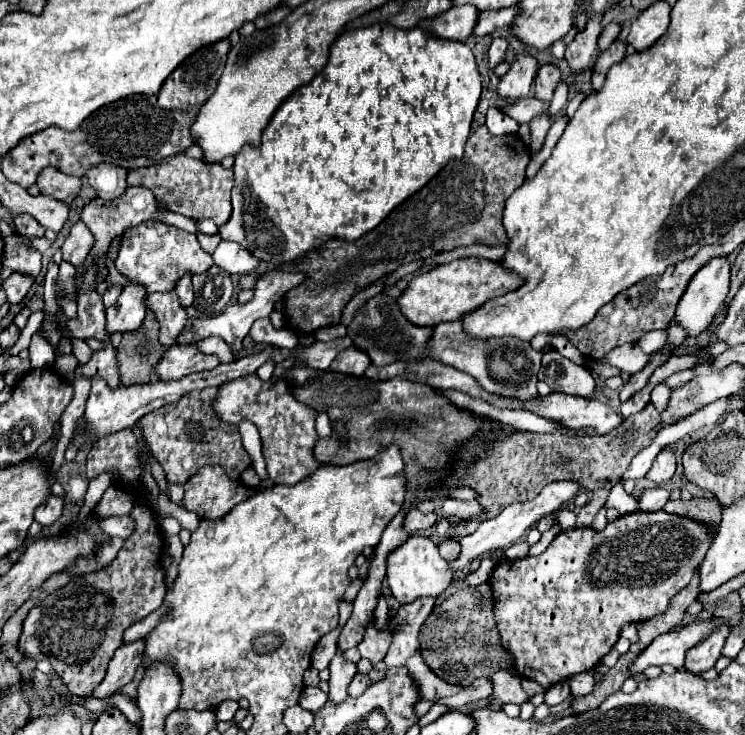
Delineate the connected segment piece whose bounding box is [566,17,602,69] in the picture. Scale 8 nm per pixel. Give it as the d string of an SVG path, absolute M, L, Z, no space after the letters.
M602 17L592 19L588 29L582 35L578 35L570 45L566 45L566 61L572 69L590 67L592 53L596 49L596 41L600 35L600 21L602 21Z

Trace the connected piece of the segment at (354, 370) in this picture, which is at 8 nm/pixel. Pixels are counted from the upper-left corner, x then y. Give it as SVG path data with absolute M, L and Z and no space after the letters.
M354 347L354 349L344 349L338 353L338 357L332 361L330 369L332 371L340 371L340 373L348 373L348 375L364 375L364 371L370 365L370 357L368 353L364 353L362 349Z

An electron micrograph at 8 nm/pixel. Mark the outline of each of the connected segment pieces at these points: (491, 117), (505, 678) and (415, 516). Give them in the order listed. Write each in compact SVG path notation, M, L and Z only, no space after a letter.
M490 108L486 113L485 125L495 136L515 134L519 129L519 123L508 117L500 109Z
M508 669L494 673L492 681L494 681L494 697L498 701L516 703L516 705L522 705L528 701L528 695L524 693L524 689L520 689L520 679L512 677Z
M410 509L408 511L408 515L406 515L406 521L404 521L404 529L410 533L410 535L414 535L416 531L420 531L420 529L428 529L428 527L432 527L432 525L436 525L436 521L438 521L438 515L436 513L420 513L418 509Z

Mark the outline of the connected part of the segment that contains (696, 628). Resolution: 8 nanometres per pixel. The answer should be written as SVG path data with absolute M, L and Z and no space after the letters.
M706 619L706 621L694 621L686 627L682 627L682 631L670 631L664 633L660 637L656 637L656 641L652 641L632 663L630 671L632 675L640 675L646 667L650 665L674 665L676 669L682 669L684 665L684 653L688 649L692 649L694 645L698 645L700 641L704 641L714 629L718 629L720 625L724 625L726 621L720 619Z

